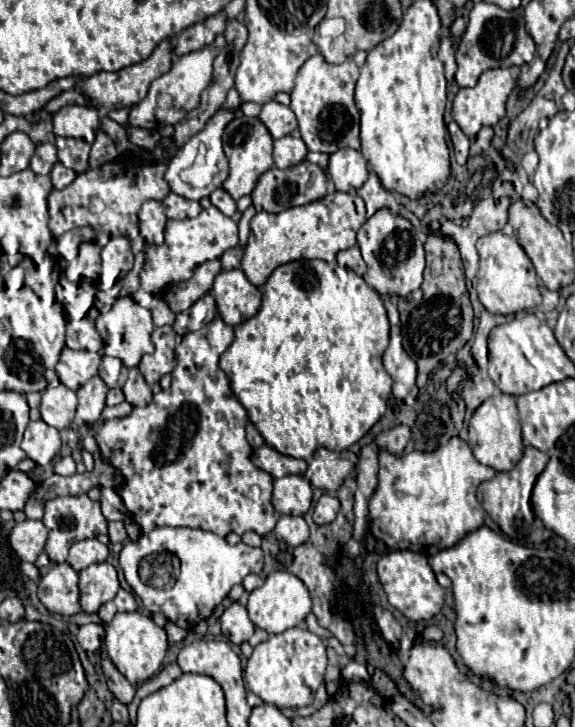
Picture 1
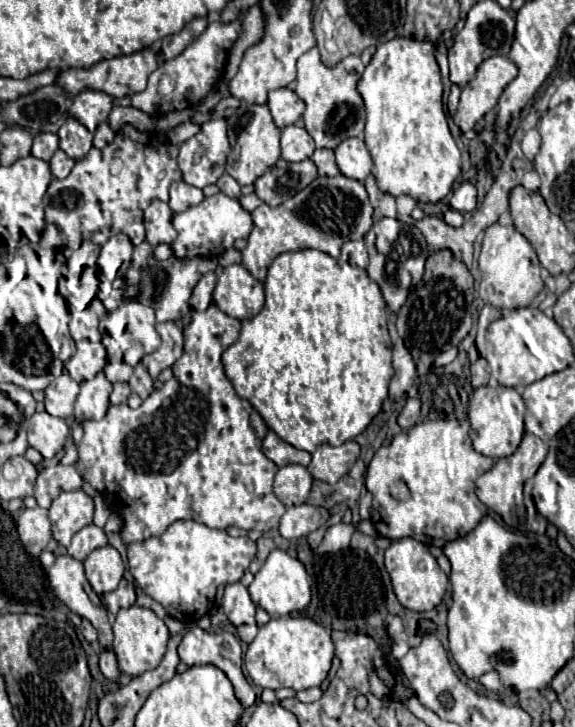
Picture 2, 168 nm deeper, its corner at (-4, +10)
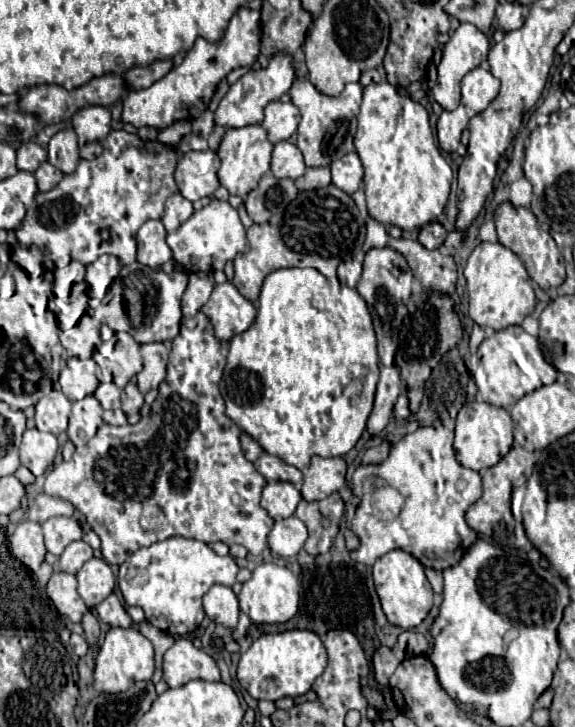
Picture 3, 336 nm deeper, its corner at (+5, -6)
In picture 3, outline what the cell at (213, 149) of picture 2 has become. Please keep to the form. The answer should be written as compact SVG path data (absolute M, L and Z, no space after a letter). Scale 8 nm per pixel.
M213 150L183 154L175 170L175 182L179 186L179 192L189 202L195 202L203 196L213 196L213 192L219 188L219 164L219 156Z

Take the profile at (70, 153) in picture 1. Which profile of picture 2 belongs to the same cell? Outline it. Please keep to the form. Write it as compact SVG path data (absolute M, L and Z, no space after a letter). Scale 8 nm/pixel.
M68 118L60 126L58 138L60 138L60 148L74 160L84 158L92 148L92 134L76 118Z

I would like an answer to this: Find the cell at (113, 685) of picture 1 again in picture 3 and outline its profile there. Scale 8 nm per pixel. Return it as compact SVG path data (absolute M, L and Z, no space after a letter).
M53 572L47 584L47 596L59 610L59 614L67 616L71 622L79 624L83 614L89 610L81 596L77 594L77 578L67 572Z

